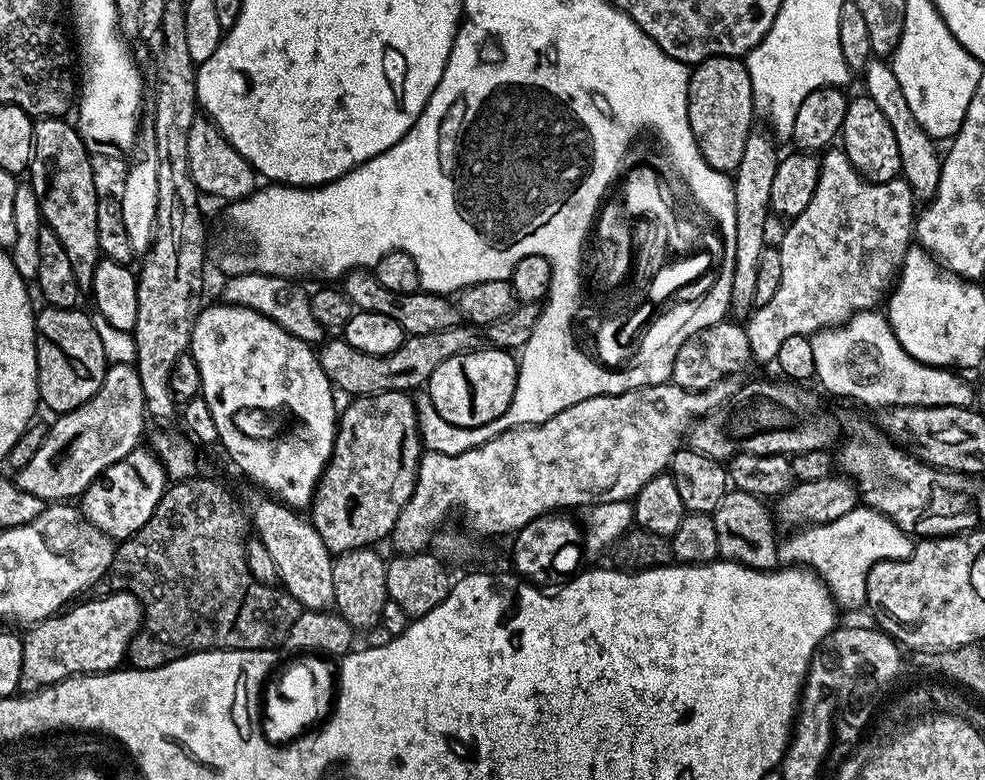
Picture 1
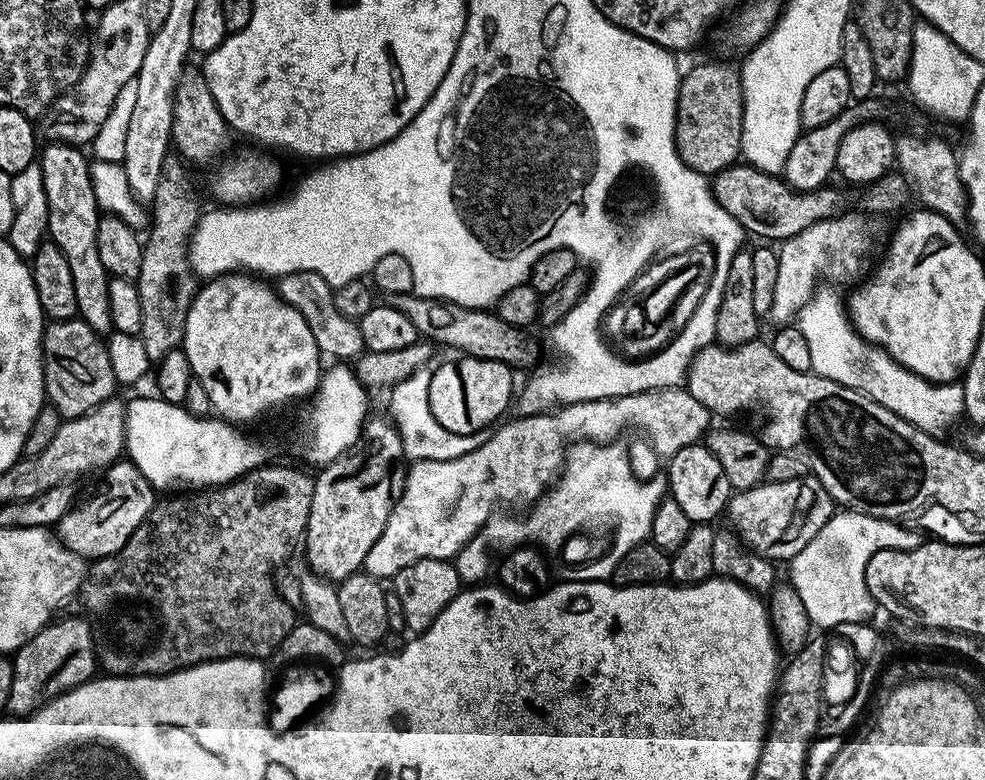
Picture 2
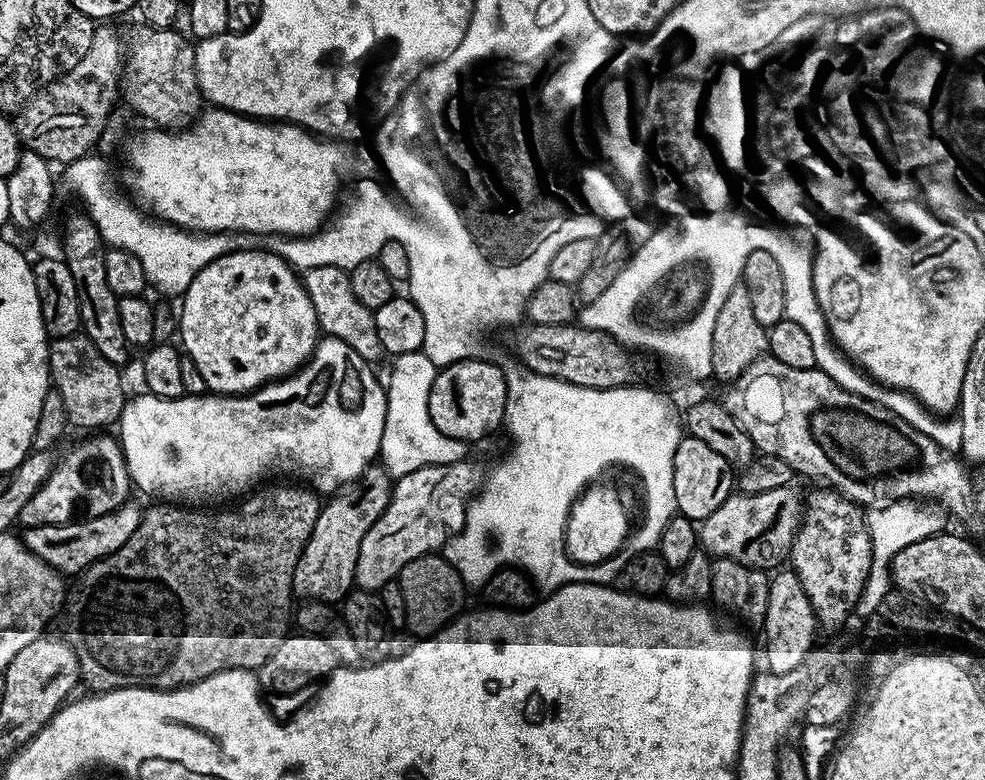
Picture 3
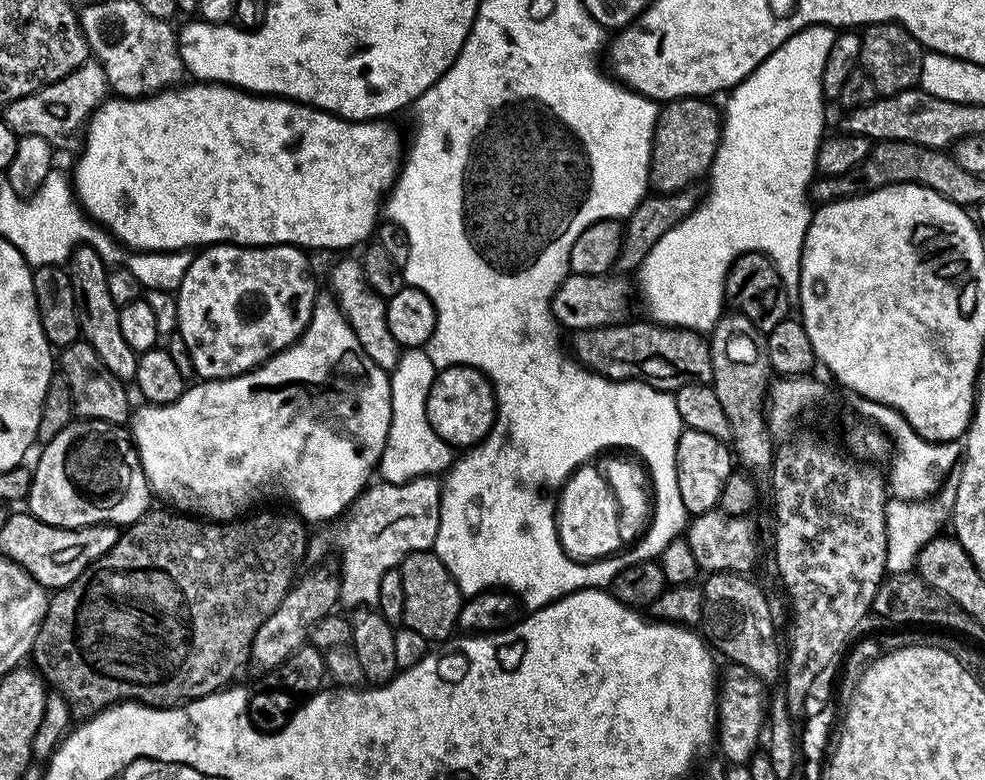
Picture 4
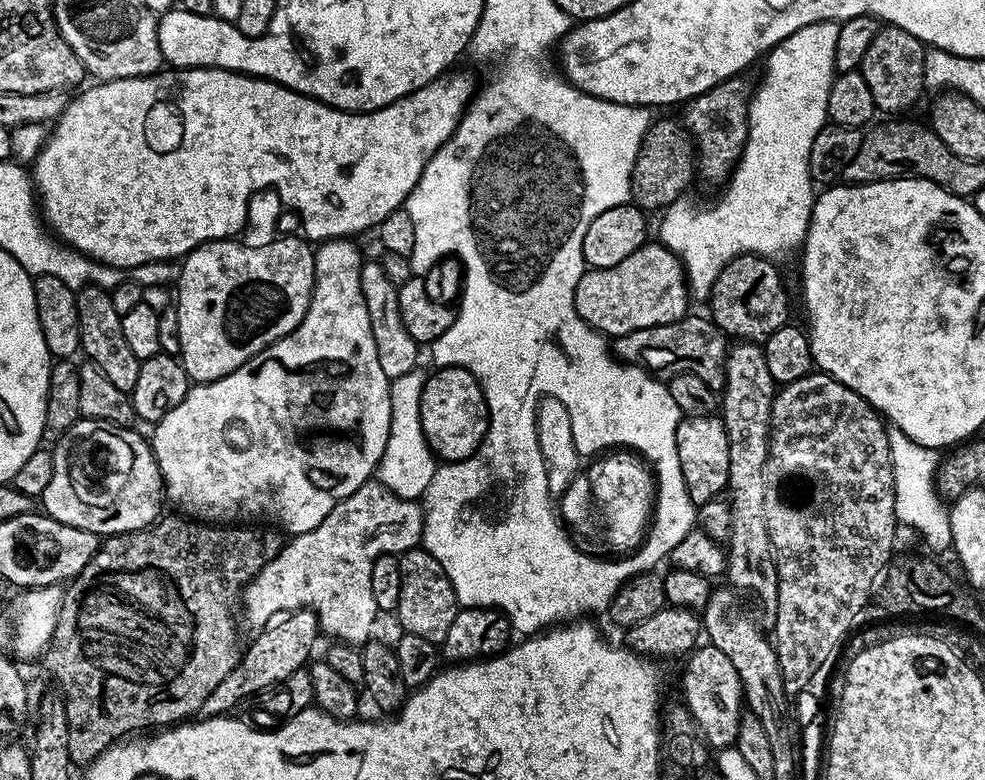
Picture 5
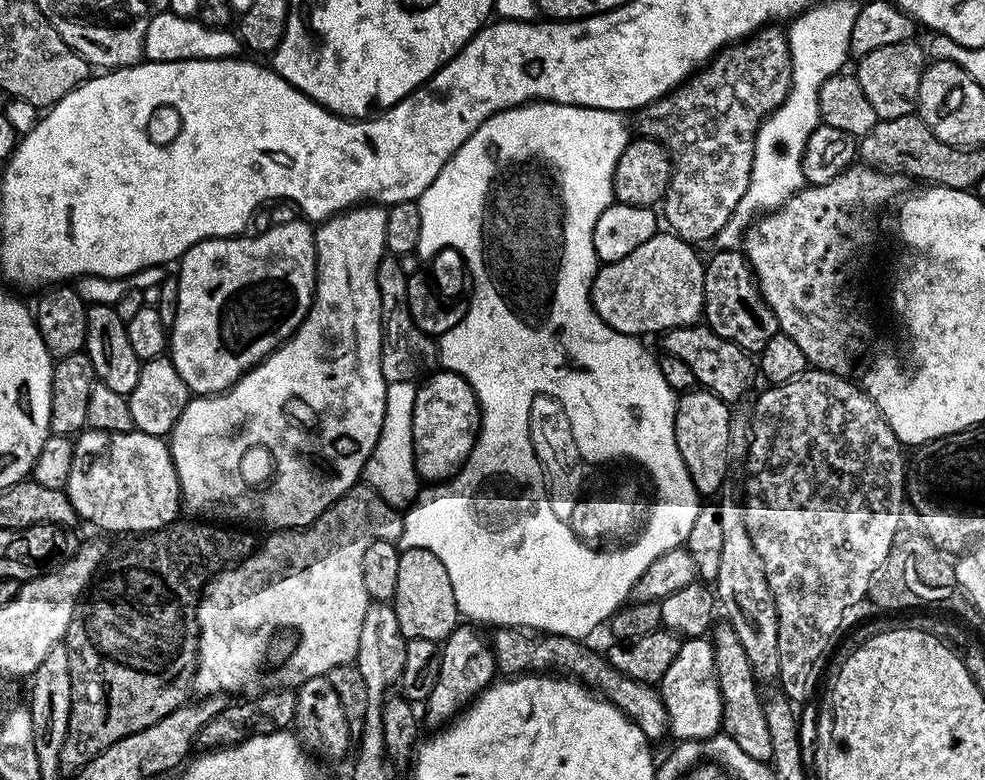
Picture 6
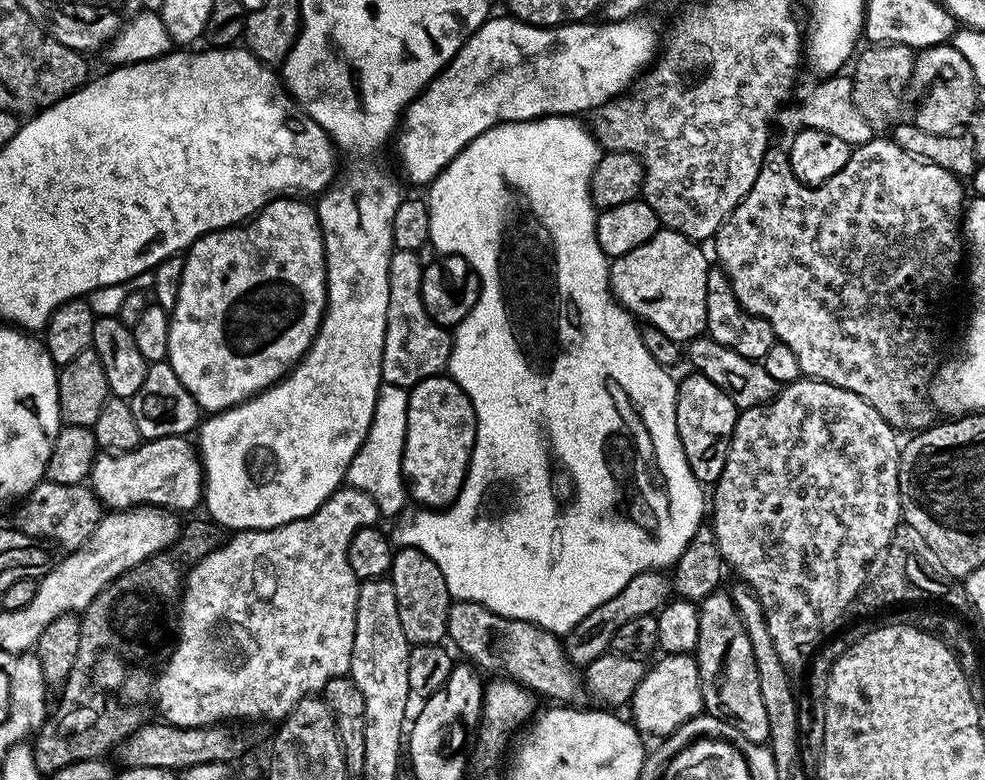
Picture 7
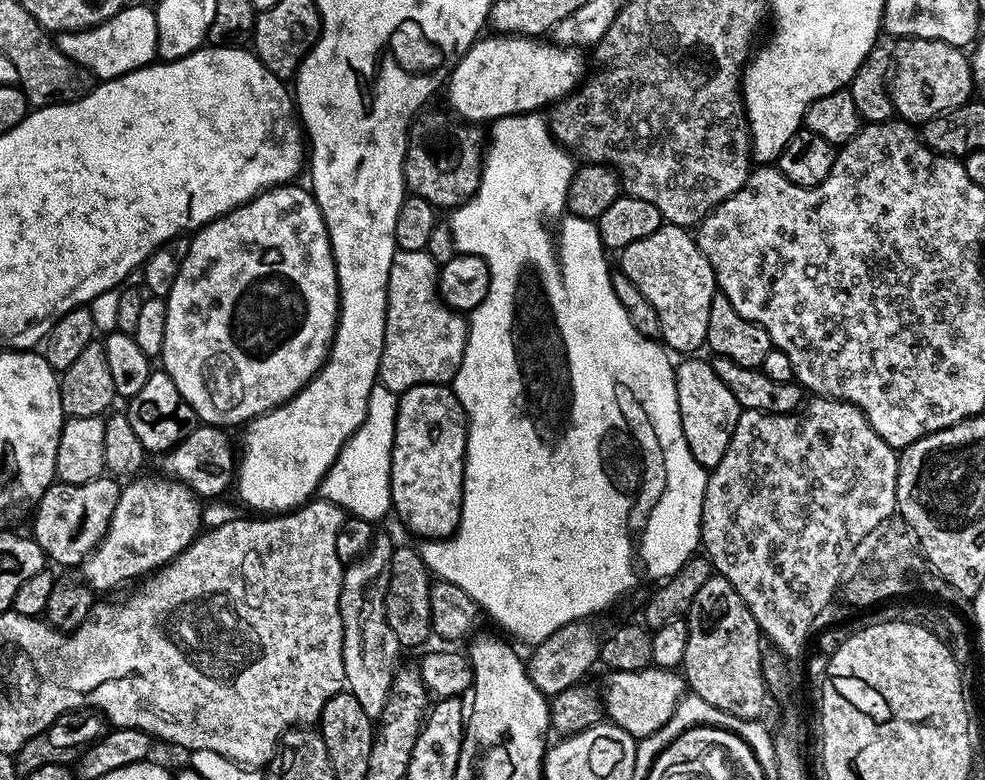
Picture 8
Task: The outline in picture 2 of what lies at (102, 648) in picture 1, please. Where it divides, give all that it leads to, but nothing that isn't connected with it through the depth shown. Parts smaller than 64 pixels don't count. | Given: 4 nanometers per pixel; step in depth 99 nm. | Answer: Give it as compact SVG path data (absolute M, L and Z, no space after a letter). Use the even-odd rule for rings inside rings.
M76 616L69 620L59 620L41 628L38 634L31 636L11 657L12 681L7 711L13 717L31 716L50 701L57 700L63 692L69 692L97 675L93 625L88 625L87 619L79 620Z

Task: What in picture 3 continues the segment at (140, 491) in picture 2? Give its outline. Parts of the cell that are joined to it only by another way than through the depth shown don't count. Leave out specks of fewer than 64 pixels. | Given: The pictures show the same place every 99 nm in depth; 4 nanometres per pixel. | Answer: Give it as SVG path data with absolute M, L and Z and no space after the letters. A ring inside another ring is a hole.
M125 502L118 505L113 512L107 512L101 516L88 516L73 519L66 524L47 524L46 526L34 526L24 528L22 539L24 545L42 562L46 562L54 571L61 574L79 574L85 568L89 568L94 562L98 562L104 556L114 554L138 530L138 522L142 515L141 505Z

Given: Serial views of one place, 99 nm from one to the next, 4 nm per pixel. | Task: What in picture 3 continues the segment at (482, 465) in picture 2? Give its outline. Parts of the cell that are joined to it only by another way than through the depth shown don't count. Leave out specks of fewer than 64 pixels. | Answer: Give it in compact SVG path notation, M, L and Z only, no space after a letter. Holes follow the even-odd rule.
M465 458L453 464L431 464L414 470L414 474L401 476L393 483L392 497L386 510L378 518L378 522L374 522L370 530L366 530L366 538L362 538L356 567L357 589L379 593L382 586L399 577L402 566L406 566L406 562L414 562L414 558L419 556L439 553L448 543L450 533L455 534L462 530L468 501L480 491L482 483L482 468L480 472L479 466L471 464L470 460Z

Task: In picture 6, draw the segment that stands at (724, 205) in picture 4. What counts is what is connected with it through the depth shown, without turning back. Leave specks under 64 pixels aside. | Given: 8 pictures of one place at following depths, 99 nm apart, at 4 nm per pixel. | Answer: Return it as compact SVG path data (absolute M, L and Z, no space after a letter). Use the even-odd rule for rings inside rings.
M820 2L813 3L787 25L786 35L792 59L792 85L788 97L769 116L756 131L752 177L742 202L734 210L730 222L715 238L721 249L732 250L741 243L749 224L757 214L781 208L795 192L805 187L802 174L802 154L810 134L822 122L818 110L818 90L822 82L836 75L850 60L850 30L854 30L854 18L858 18L858 7L827 8Z

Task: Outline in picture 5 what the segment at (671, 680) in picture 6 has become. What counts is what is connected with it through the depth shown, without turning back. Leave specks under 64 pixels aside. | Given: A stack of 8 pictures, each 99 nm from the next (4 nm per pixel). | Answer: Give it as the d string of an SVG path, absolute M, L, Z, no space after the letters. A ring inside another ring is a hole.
M704 642L692 649L683 664L684 677L680 680L680 688L684 691L682 703L693 716L703 741L712 750L733 747L738 738L740 718L746 711L744 687L738 678L738 670L734 670L734 662L730 662L730 658L713 644Z

